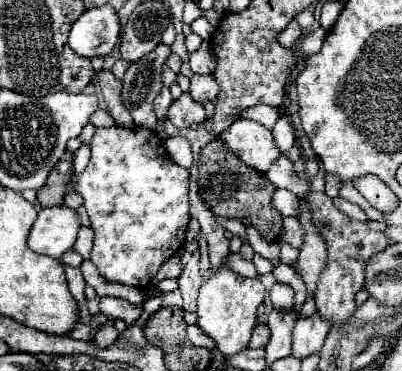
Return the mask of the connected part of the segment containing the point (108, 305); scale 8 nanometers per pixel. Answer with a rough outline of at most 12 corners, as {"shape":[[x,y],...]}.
{"shape":[[102,298],[100,312],[120,318],[130,328],[144,312],[144,306],[120,298]]}

